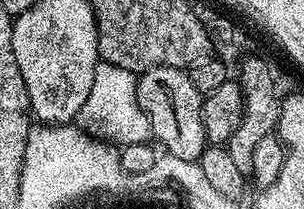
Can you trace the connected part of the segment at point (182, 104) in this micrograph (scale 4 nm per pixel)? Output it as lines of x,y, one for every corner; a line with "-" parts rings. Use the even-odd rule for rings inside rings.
156,66
153,70
145,70
135,79
134,92
138,96
138,106
142,112
146,112
146,120
150,120
152,138
161,147
164,145
167,153
182,160
197,161
200,153
206,149
202,120
204,99
200,90
194,88
187,69

